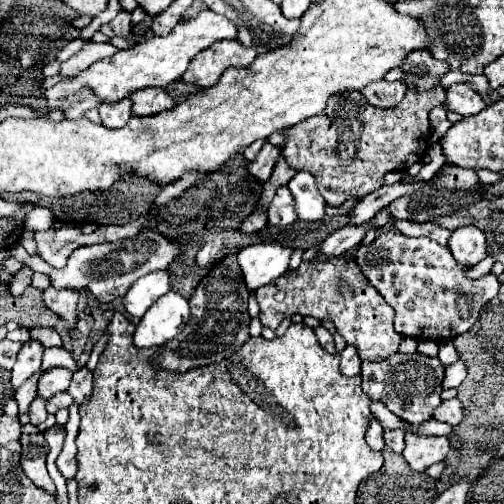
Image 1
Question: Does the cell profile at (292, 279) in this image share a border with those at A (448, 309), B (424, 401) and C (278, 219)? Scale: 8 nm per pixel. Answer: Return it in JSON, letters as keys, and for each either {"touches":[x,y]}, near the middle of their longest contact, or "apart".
{"A":{"touches":[385,301]},"B":{"touches":[379,361]},"C":"apart"}

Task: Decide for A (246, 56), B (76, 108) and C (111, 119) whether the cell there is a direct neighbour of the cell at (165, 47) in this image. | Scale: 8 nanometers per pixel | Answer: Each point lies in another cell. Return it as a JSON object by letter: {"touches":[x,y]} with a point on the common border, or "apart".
{"A":{"touches":[204,49]},"B":{"touches":[92,92]},"C":{"touches":[116,101]}}

